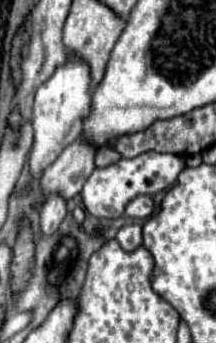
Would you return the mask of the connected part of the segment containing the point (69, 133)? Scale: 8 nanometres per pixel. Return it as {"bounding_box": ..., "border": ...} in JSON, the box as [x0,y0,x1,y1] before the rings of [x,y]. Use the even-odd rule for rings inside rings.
{"bounding_box":[29,59,91,179],"border":[[[67,59],[65,65],[55,69],[55,73],[37,89],[33,105],[33,145],[29,153],[29,171],[33,179],[39,179],[43,169],[59,157],[65,145],[71,145],[81,135],[81,119],[89,115],[91,109],[89,81],[89,67],[83,61]]]}

